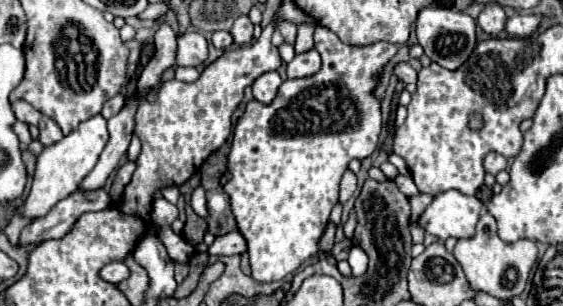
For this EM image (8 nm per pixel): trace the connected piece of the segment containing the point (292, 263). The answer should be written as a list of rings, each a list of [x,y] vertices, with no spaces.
[[[323,25],[315,27],[313,39],[323,61],[321,69],[311,77],[283,81],[269,105],[255,99],[249,101],[233,133],[227,163],[231,179],[225,191],[231,197],[231,211],[237,219],[237,227],[247,241],[251,271],[257,281],[279,281],[319,251],[319,239],[337,203],[339,181],[349,161],[369,157],[379,141],[381,103],[375,95],[375,83],[377,73],[395,55],[397,45],[383,41],[365,47],[345,45]]]

